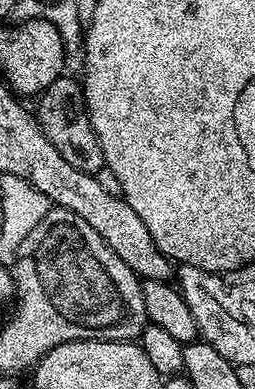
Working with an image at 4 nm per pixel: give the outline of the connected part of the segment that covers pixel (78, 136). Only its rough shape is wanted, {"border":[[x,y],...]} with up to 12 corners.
{"border":[[56,79],[34,114],[62,158],[95,175],[104,154],[81,80]]}

